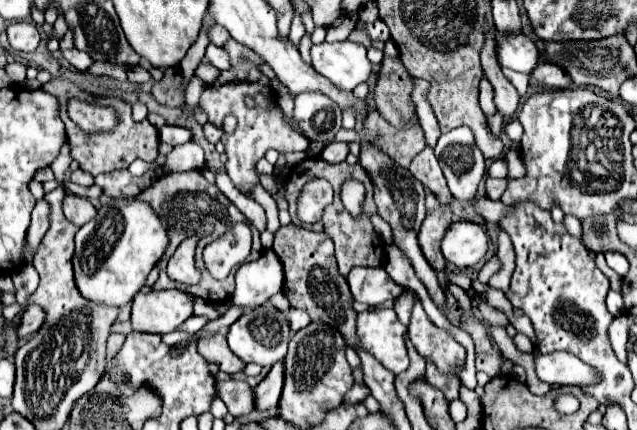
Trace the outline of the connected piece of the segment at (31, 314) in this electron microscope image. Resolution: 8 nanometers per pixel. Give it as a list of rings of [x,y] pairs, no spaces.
[[[30,304],[20,318],[20,326],[18,326],[20,338],[38,332],[42,328],[42,322],[44,322],[44,310],[36,308],[36,304]]]

